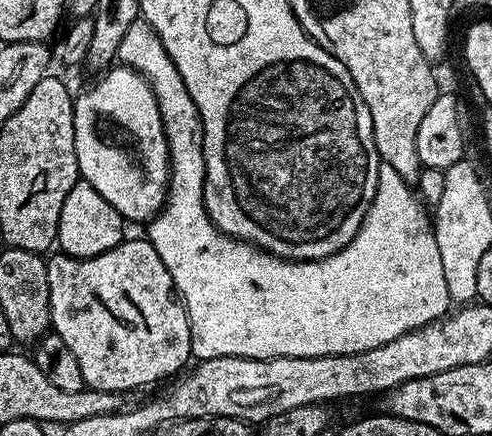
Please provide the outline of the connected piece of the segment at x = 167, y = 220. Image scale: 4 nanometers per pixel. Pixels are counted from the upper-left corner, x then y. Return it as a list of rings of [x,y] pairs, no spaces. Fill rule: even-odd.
[[[141,17],[133,21],[133,25],[129,25],[129,30],[125,32],[125,38],[121,40],[119,46],[119,54],[117,56],[118,62],[124,67],[130,67],[132,71],[139,72],[148,83],[151,84],[153,93],[159,98],[159,112],[161,113],[161,121],[163,122],[163,128],[165,129],[165,137],[167,138],[167,156],[171,159],[171,178],[167,180],[167,202],[164,203],[163,208],[159,210],[158,215],[154,219],[150,220],[145,227],[145,238],[151,242],[153,249],[157,249],[157,257],[161,257],[161,261],[165,261],[165,269],[169,269],[169,277],[175,282],[175,290],[178,298],[181,300],[183,308],[187,310],[187,320],[191,326],[191,354],[196,360],[200,359],[211,359],[215,355],[236,355],[237,357],[249,357],[250,359],[276,359],[277,357],[325,357],[326,355],[352,355],[353,353],[361,353],[362,351],[368,351],[369,349],[377,349],[381,345],[385,345],[389,341],[393,341],[397,337],[401,337],[407,331],[415,331],[418,327],[423,327],[426,323],[434,323],[442,320],[444,316],[452,310],[453,302],[449,295],[448,286],[445,285],[445,274],[441,265],[441,252],[438,249],[437,237],[435,236],[435,229],[433,226],[432,216],[429,214],[428,208],[424,206],[422,202],[417,198],[416,192],[410,191],[408,180],[401,177],[401,173],[397,173],[397,169],[393,169],[393,165],[389,165],[385,162],[379,164],[379,177],[377,181],[377,193],[375,194],[375,200],[371,203],[369,213],[365,213],[365,221],[361,225],[361,229],[357,229],[357,237],[353,237],[353,241],[349,241],[349,245],[345,245],[345,249],[341,249],[337,253],[333,253],[329,257],[324,259],[283,259],[280,255],[270,255],[268,251],[262,251],[261,248],[253,246],[251,243],[246,243],[244,239],[234,239],[232,235],[227,235],[223,231],[219,231],[213,225],[213,221],[209,217],[209,213],[205,205],[203,204],[203,186],[205,185],[205,157],[203,156],[203,122],[201,117],[197,113],[197,105],[193,105],[193,97],[190,96],[190,91],[185,87],[185,81],[181,79],[181,73],[177,71],[177,65],[173,65],[173,61],[169,57],[169,53],[165,53],[165,49],[161,45],[161,41],[157,37],[157,33],[148,25]]]

